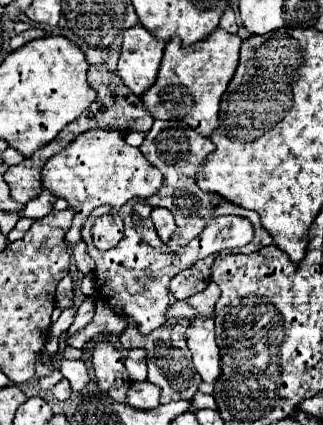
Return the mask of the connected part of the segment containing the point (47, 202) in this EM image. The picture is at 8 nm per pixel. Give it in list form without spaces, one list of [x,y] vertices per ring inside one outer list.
[[[42,190],[40,198],[36,198],[36,200],[28,202],[28,204],[24,206],[24,210],[22,210],[22,218],[40,220],[40,218],[44,218],[46,214],[50,214],[50,212],[52,212],[54,202],[56,202],[56,196],[54,196],[54,194],[48,194],[46,190]]]

